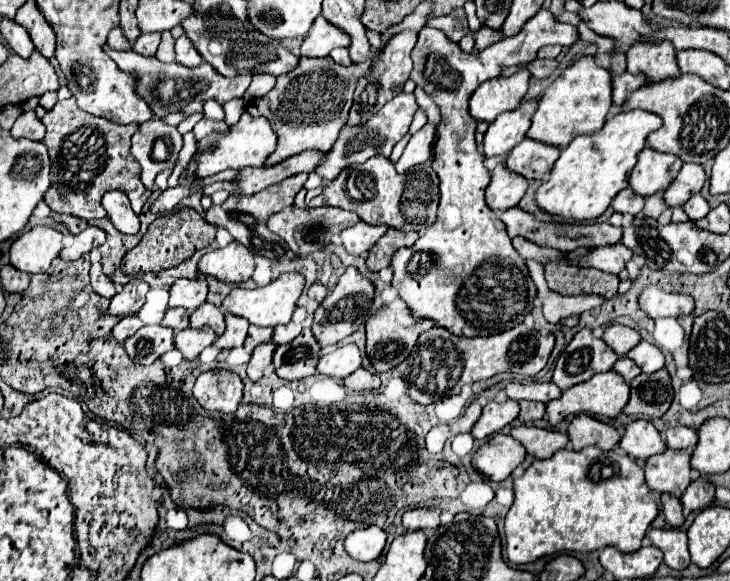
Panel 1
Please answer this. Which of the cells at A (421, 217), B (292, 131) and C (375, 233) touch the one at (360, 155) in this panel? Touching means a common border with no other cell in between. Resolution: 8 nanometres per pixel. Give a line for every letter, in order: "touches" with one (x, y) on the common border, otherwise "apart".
A: touches (358, 163)
B: touches (337, 137)
C: apart

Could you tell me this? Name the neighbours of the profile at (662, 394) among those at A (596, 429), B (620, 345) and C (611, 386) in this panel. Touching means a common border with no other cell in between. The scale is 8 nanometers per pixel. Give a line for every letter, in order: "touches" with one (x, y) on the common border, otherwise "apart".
A: apart
B: apart
C: touches (628, 397)

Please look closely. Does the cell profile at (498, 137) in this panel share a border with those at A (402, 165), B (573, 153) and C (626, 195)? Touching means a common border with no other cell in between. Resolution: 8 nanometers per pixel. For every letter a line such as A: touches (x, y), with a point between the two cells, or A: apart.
A: apart
B: apart
C: apart

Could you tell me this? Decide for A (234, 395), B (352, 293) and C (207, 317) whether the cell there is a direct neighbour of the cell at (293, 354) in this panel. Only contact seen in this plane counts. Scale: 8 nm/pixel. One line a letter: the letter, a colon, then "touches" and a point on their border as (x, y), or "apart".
A: apart
B: touches (315, 337)
C: apart

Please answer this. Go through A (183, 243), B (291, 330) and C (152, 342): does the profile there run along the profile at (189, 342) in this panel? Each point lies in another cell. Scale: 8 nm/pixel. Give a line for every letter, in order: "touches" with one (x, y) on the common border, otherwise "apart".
A: apart
B: apart
C: touches (173, 339)

